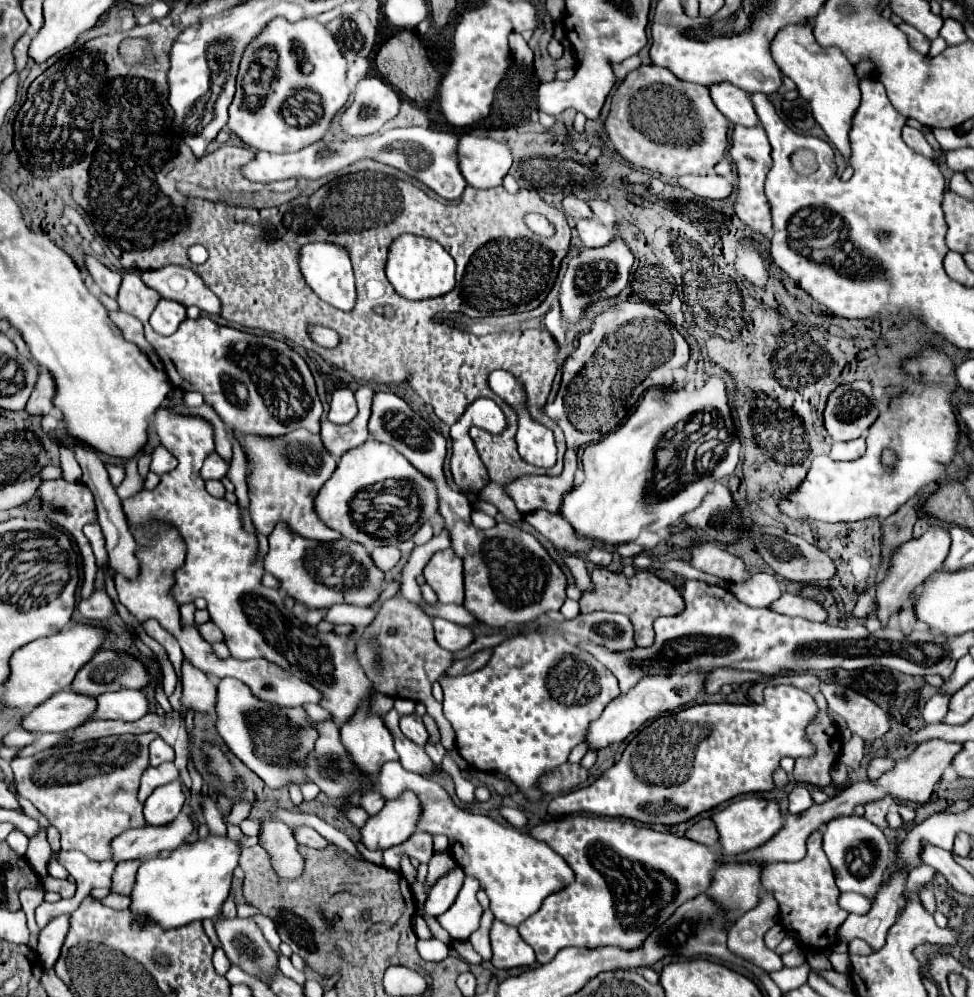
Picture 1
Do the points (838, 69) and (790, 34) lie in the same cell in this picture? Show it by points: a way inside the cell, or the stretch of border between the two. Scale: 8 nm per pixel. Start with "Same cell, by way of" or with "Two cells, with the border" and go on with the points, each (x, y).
Same cell, by way of (820, 61), (793, 47)

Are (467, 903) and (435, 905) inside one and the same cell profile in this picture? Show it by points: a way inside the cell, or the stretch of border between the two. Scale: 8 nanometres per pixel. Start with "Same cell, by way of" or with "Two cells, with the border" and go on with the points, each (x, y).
Two cells, with the border (437, 917), (451, 908), (467, 875)

